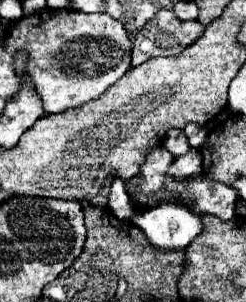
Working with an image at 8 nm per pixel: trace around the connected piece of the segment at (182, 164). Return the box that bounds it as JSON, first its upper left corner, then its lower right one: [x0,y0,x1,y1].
[168,149,202,179]

